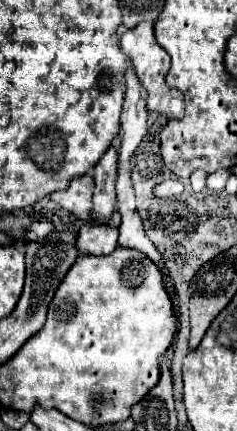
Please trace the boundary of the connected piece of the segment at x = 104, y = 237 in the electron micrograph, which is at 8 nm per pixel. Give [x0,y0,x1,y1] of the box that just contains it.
[79,223,119,255]

